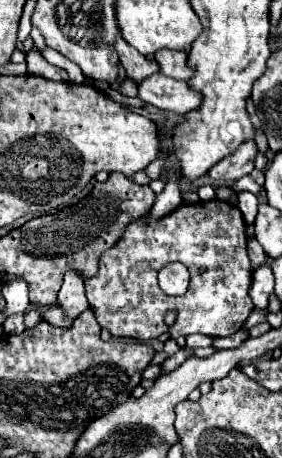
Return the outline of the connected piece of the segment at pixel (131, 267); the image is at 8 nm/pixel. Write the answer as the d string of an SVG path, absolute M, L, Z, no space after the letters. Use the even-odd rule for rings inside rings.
M212 199L206 203L180 205L166 217L158 221L146 221L144 217L132 221L118 243L102 253L100 269L94 277L86 281L88 303L102 327L106 327L114 337L132 337L140 341L156 339L162 333L168 333L172 339L188 337L192 333L202 333L208 337L230 337L240 331L254 309L254 303L248 295L252 283L250 259L246 253L246 223L238 207L228 201ZM168 263L182 263L190 271L188 291L180 297L166 295L158 287L158 271ZM168 309L178 311L178 319L172 327L164 323L164 313Z

